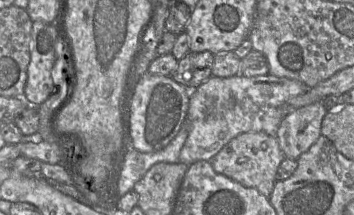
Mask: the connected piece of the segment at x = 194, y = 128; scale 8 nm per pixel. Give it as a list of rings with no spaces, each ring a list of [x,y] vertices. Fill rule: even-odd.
[[[271,74],[245,77],[211,75],[190,91],[187,120],[189,132],[180,151],[179,162],[191,165],[200,160],[210,161],[231,139],[245,132],[264,132],[276,136],[283,119],[282,105],[291,97],[308,91],[304,83]]]

